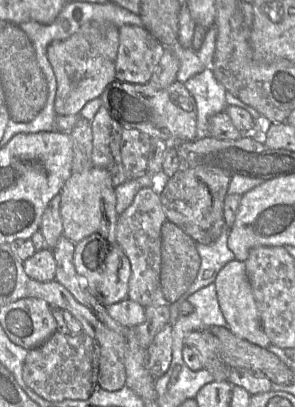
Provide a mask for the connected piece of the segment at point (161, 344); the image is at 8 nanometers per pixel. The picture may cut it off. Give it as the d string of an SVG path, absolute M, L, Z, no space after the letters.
M169 323L157 333L147 349L147 369L154 380L168 371L172 361L172 346L172 324Z

